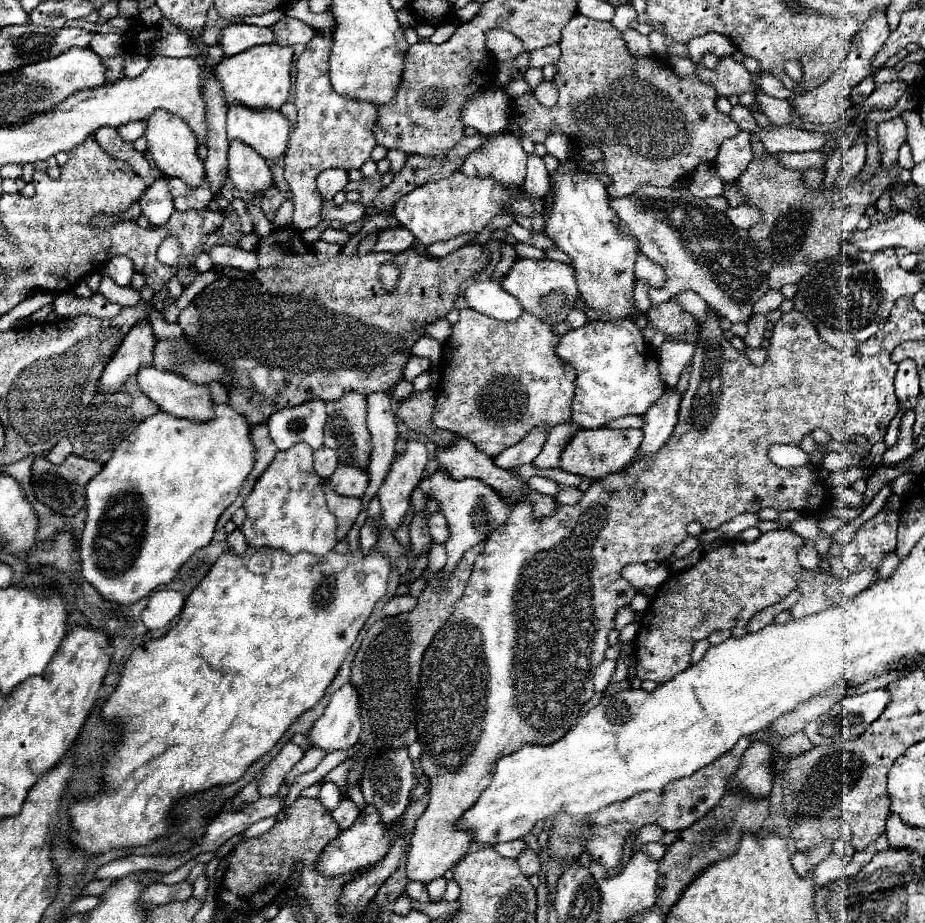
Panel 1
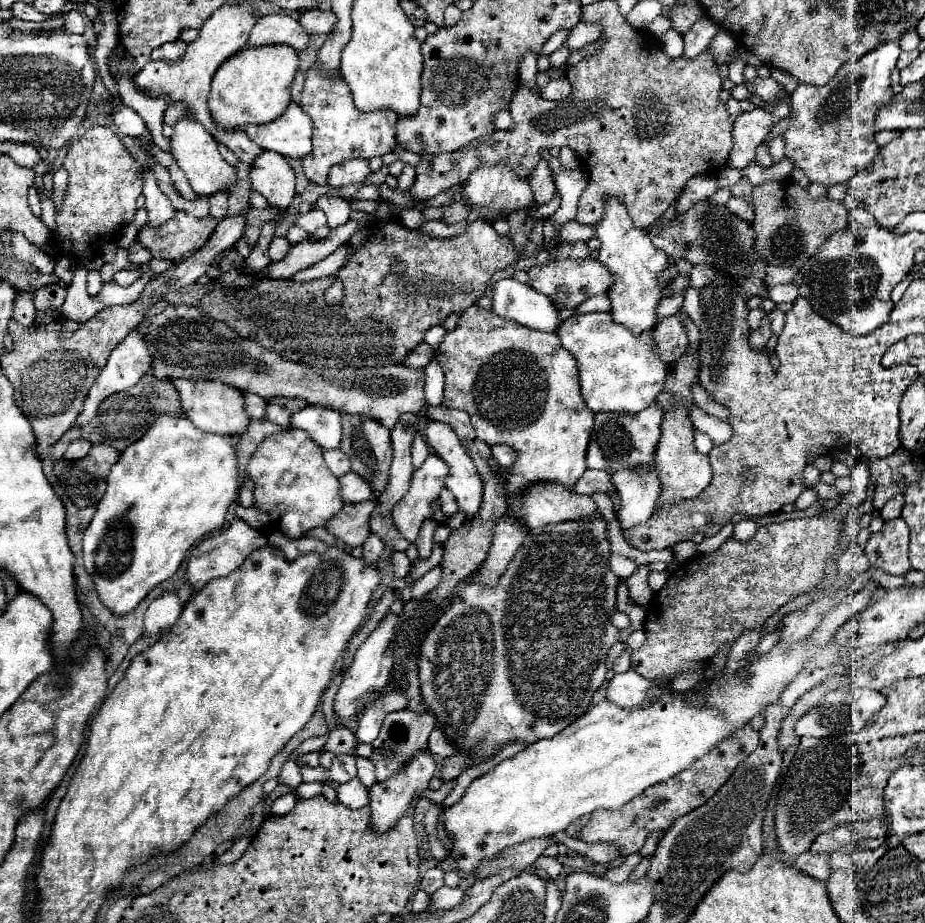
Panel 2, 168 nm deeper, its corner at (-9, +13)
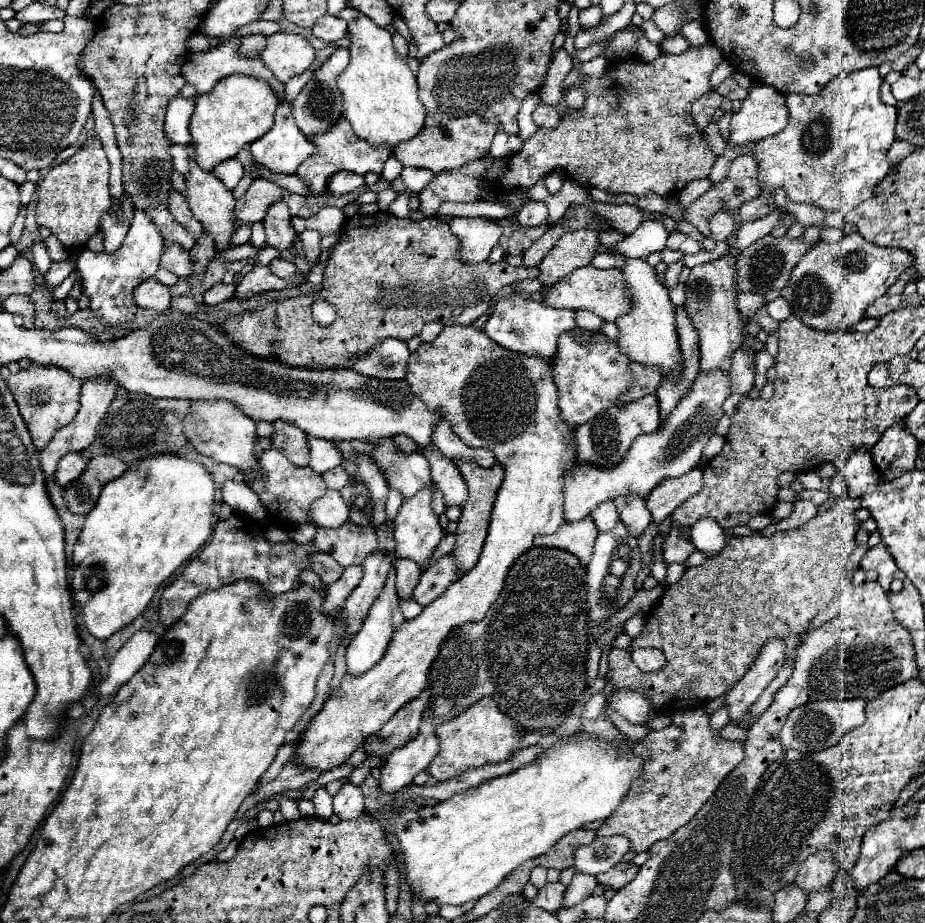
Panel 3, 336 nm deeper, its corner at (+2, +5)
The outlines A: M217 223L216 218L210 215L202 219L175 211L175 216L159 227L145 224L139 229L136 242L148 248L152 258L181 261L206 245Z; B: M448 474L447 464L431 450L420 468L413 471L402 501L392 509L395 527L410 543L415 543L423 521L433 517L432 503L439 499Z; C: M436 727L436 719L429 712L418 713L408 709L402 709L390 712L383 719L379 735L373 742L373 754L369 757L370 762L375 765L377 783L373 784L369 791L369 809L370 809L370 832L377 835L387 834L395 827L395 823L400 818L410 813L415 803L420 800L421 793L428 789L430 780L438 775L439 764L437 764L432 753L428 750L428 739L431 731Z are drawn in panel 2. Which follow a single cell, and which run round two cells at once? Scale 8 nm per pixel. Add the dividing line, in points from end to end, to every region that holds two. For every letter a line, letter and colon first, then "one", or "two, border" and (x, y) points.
A: one
B: one
C: two, border (427, 749), (419, 751), (405, 767), (394, 775), (377, 782)

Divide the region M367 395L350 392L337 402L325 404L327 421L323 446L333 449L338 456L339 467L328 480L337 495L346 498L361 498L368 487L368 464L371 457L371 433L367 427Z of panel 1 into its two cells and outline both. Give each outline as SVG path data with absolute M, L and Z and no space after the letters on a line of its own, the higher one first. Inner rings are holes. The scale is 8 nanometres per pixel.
M350 392L337 402L325 404L327 421L323 446L333 449L338 456L338 463L343 466L359 467L368 470L371 457L371 433L367 427L367 395Z
M339 464L328 482L337 495L361 498L368 487L369 476L367 470Z

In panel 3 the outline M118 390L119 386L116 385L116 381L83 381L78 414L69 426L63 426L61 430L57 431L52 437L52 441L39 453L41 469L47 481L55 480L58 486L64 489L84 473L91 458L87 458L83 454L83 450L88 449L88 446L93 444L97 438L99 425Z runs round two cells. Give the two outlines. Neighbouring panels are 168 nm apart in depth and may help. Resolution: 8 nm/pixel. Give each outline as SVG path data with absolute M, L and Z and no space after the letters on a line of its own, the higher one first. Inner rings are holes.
M83 381L78 414L76 414L69 426L63 426L61 430L57 431L55 436L52 437L52 441L39 453L41 469L47 481L56 479L57 464L64 455L69 452L83 452L83 450L88 449L88 446L93 444L98 435L99 425L101 425L118 390L119 386L116 385L116 381Z
M69 452L62 457L57 464L56 483L62 489L75 482L84 473L91 458L87 458L83 452Z

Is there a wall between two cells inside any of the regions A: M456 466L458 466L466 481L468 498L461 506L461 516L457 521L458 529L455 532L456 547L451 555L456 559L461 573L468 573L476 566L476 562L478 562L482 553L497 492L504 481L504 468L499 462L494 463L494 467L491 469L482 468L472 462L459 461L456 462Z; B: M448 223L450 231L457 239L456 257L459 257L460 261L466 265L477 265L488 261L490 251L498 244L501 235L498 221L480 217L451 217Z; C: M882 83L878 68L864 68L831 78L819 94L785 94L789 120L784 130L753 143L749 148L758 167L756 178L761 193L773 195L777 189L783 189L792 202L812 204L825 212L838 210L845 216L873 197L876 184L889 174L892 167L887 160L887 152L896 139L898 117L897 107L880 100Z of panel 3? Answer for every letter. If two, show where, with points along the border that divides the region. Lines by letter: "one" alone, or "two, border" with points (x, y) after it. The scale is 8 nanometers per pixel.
A: one
B: one
C: one

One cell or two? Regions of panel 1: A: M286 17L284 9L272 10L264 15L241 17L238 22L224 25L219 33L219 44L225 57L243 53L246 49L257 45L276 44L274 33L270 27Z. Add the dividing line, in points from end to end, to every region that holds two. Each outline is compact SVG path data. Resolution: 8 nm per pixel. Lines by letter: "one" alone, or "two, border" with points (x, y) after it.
A: two, border (238, 21), (254, 24), (269, 27)

